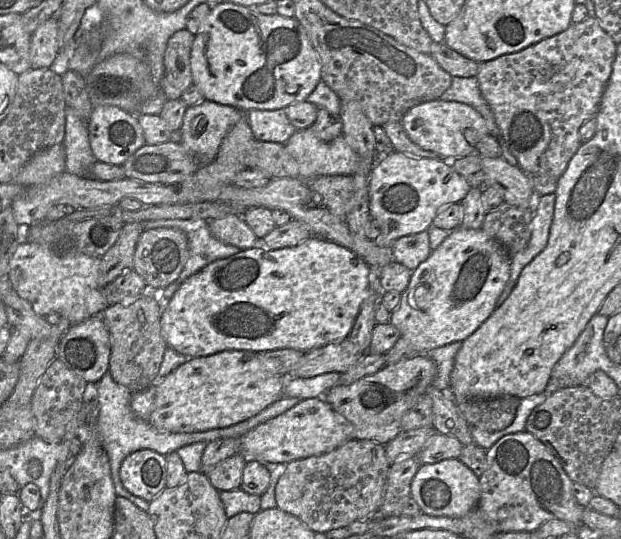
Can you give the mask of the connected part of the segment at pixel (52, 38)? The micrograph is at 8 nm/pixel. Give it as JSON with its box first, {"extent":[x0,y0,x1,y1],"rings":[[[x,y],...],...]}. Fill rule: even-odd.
{"extent":[30,16,59,68],"rings":[[[55,16],[41,23],[30,42],[31,68],[50,68],[59,51],[58,24]]]}

